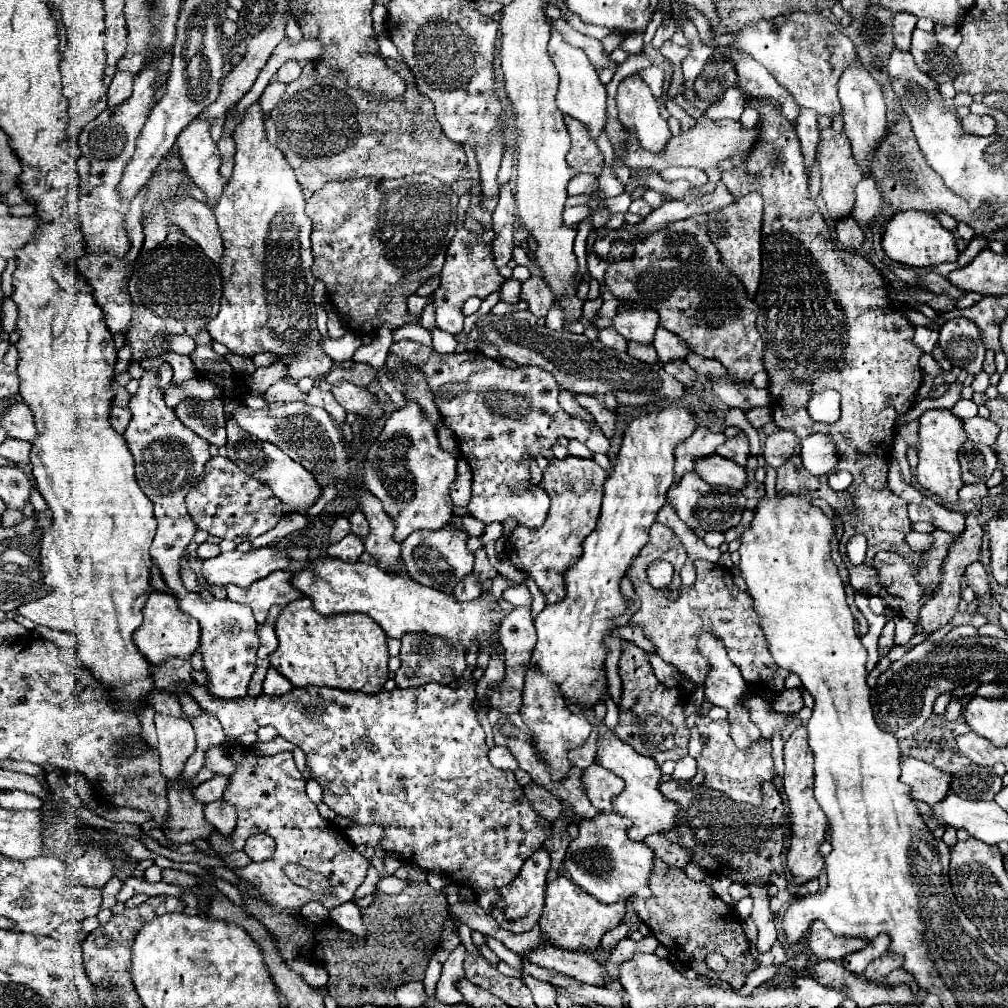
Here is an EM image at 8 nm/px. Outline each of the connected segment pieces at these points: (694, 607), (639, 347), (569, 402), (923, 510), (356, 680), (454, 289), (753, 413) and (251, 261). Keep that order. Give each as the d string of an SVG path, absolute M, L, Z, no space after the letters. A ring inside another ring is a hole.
M654 523L650 527L650 539L646 547L638 553L634 563L628 567L626 577L634 585L634 593L640 599L640 609L632 615L628 625L638 625L642 627L642 633L650 643L654 645L654 651L670 665L674 665L684 677L692 679L696 685L702 685L708 673L706 659L700 657L696 639L700 633L710 631L718 635L720 639L728 639L726 649L730 653L730 661L740 669L742 677L752 683L752 685L762 685L772 691L782 691L784 679L788 677L788 671L778 667L770 655L766 637L760 627L758 613L754 611L754 603L748 593L740 591L734 581L732 573L728 569L722 569L720 565L714 565L710 561L694 561L696 567L696 583L690 587L684 587L680 581L680 569L686 563L688 555L680 543L680 539L660 523ZM646 555L656 555L656 557L668 557L668 561L674 565L674 585L666 589L654 589L646 581ZM672 591L678 593L676 599L672 599Z
M628 341L628 349L626 353L638 361L644 361L644 363L656 363L658 357L656 357L656 351L652 345L644 345L644 343L630 343Z
M560 391L560 405L568 415L576 415L578 419L582 419L584 423L594 423L592 415L588 411L584 411L580 405L574 403L574 395L568 391Z
M924 495L922 503L910 503L908 511L910 511L912 521L932 523L936 529L944 529L952 535L958 535L964 529L964 515L940 505L930 495Z
M300 597L284 607L276 619L278 649L270 655L270 663L294 687L318 685L346 691L378 693L388 681L388 643L386 633L368 615L318 615L310 597Z
M458 221L458 231L454 239L450 241L448 253L446 253L446 263L440 273L440 287L434 293L436 301L436 323L442 331L448 333L458 333L462 331L462 305L466 303L468 297L480 297L486 299L490 293L500 291L504 279L498 275L498 269L492 259L492 249L490 243L494 239L494 231L484 231L482 235L472 233L464 227L464 221Z
M752 407L746 411L746 419L754 425L754 427L762 427L764 423L768 423L772 419L770 415L770 407Z
M258 103L248 107L238 127L234 129L236 157L234 173L226 183L218 203L216 203L216 221L220 235L224 239L224 255L220 259L222 269L222 299L220 311L208 323L208 331L214 341L226 345L232 353L252 357L262 351L274 351L280 363L288 365L288 377L298 381L300 377L320 379L332 369L332 359L318 347L322 335L316 327L316 309L312 299L312 249L310 249L310 231L312 223L304 211L266 211L266 203L278 205L284 199L296 199L302 195L302 189L294 177L294 169L286 161L280 149L276 149L264 129L264 111Z

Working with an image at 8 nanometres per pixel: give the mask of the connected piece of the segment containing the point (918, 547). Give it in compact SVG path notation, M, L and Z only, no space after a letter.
M910 533L910 535L906 535L906 543L910 545L912 551L924 553L932 547L932 537L928 533Z

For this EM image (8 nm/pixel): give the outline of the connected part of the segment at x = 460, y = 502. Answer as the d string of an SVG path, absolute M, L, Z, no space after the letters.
M460 457L458 461L458 477L454 481L454 489L452 489L452 503L458 507L466 507L468 499L470 499L470 485L472 485L472 475L470 475L470 467L468 463Z

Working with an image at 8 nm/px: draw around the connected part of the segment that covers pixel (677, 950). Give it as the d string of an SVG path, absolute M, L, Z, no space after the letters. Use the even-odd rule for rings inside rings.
M662 861L654 863L654 873L650 875L650 899L642 897L630 897L632 907L644 923L652 929L652 935L668 949L672 949L672 955L676 955L682 963L690 965L696 973L702 973L712 979L722 979L732 985L732 989L740 989L744 985L746 971L752 971L756 967L756 959L750 957L750 943L744 935L740 917L736 915L734 907L728 907L720 897L714 895L714 891L704 885L702 881L692 881L686 877L686 873L678 867L668 869ZM716 951L722 953L728 959L728 967L724 973L714 973L706 969L704 957L706 953Z

